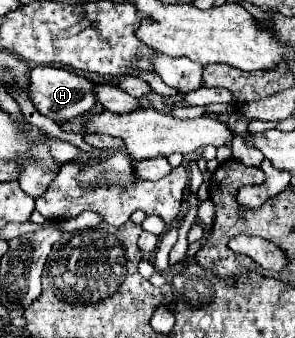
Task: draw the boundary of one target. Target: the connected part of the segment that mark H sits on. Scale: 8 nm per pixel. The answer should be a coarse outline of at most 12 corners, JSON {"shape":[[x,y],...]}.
{"shape":[[33,67],[29,97],[53,121],[89,111],[97,83]]}

